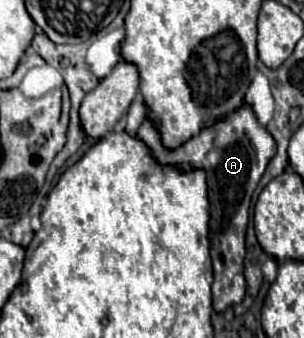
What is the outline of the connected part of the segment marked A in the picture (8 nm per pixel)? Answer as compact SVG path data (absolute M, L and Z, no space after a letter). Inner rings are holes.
M246 104L242 108L238 108L238 112L234 112L234 116L228 116L226 120L220 120L214 124L214 128L204 128L200 132L200 136L194 136L192 140L188 140L184 146L180 146L178 150L166 150L162 146L162 140L158 136L158 130L152 126L150 120L144 120L140 130L138 130L138 138L146 144L146 148L150 150L150 154L154 156L154 160L158 164L166 164L166 166L176 166L182 172L192 172L192 170L204 170L206 172L206 180L208 180L208 198L210 198L210 222L208 222L208 238L210 238L210 256L212 256L212 270L214 270L214 282L212 282L212 308L216 312L224 312L228 306L240 304L244 294L246 294L246 280L244 280L244 234L250 219L250 198L252 192L260 180L260 176L266 170L266 164L270 162L270 158L274 156L274 138L266 132L266 128L262 128L262 124L258 124L258 120L254 120L254 116L250 116L250 108L246 108Z

